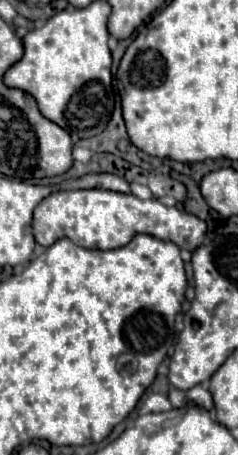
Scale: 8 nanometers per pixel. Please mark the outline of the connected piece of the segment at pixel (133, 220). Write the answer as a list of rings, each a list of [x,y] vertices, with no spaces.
[[[62,190],[46,196],[34,210],[34,238],[42,246],[52,246],[58,238],[70,238],[82,248],[112,250],[126,246],[136,234],[152,234],[160,240],[168,240],[186,250],[196,250],[206,234],[206,224],[190,212],[182,212],[176,206],[168,208],[156,198],[140,200],[134,194],[122,194],[112,190]]]

